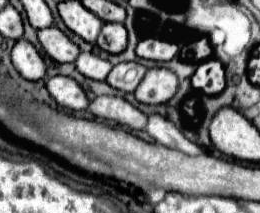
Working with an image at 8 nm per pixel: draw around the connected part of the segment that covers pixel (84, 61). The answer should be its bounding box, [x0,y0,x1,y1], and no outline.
[75,53,113,81]

